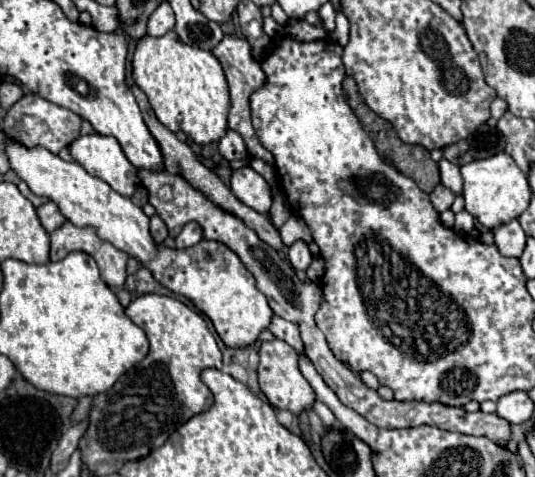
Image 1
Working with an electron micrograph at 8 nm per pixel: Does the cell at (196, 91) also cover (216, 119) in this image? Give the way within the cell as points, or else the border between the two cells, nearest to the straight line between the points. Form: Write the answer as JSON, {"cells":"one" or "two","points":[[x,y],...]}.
{"cells":"one","points":[[208,105]]}

